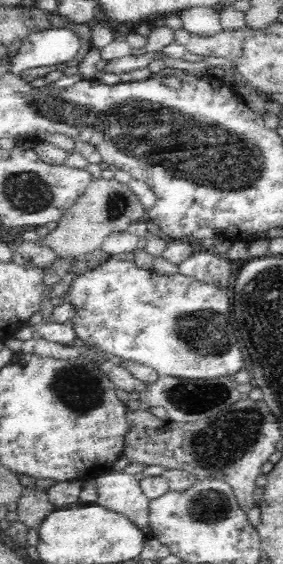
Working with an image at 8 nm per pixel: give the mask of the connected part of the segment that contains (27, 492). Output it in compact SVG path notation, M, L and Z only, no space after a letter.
M32 478L32 482L28 486L24 486L22 490L22 496L18 500L18 514L20 514L20 520L24 524L28 524L30 528L38 528L40 522L44 520L46 514L54 512L56 506L52 504L50 500L50 490L44 490L44 488L38 488L36 486L36 480L38 478Z

